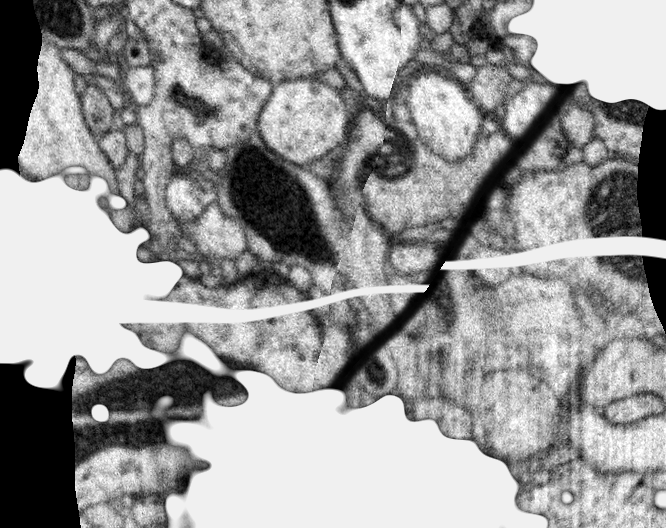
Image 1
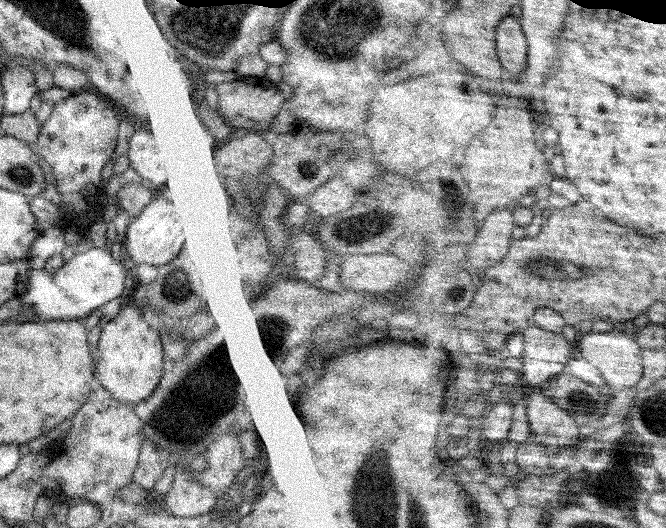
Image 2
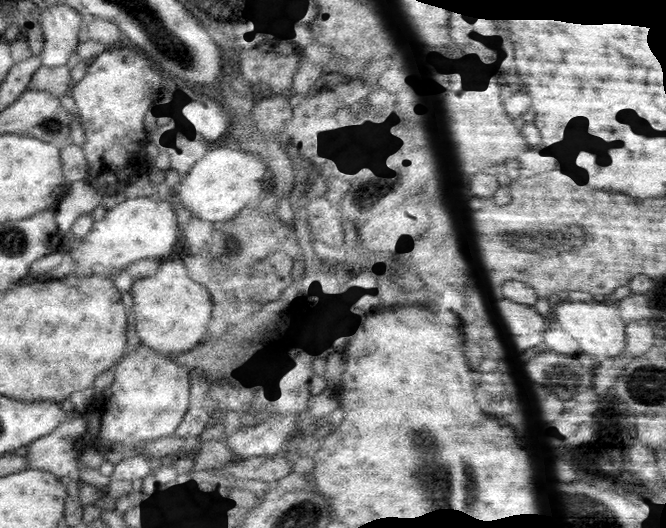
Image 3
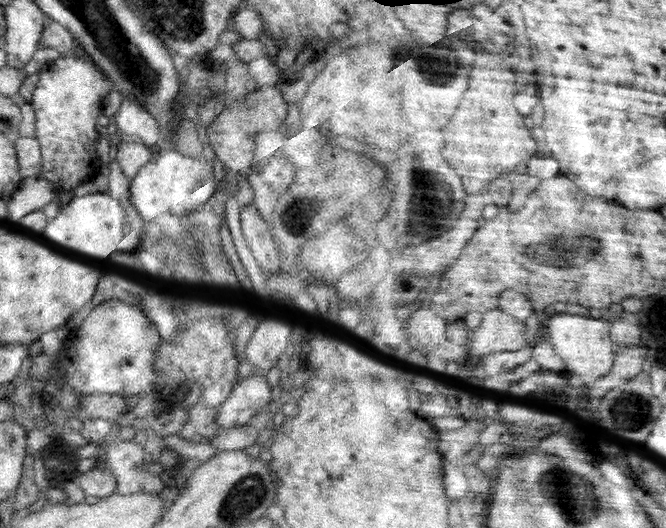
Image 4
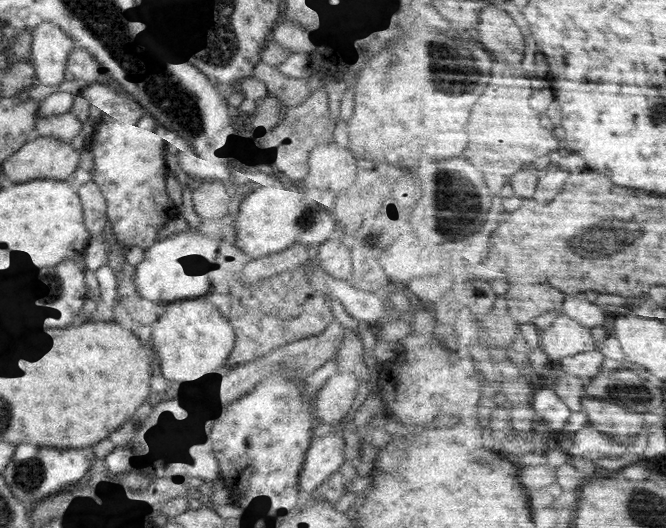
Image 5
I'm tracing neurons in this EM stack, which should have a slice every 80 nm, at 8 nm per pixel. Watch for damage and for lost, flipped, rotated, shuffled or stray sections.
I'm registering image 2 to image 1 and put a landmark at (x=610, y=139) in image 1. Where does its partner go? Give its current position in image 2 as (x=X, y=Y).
(x=256, y=36)

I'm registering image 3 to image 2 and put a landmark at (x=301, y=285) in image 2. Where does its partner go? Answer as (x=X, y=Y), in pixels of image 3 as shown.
(x=328, y=260)

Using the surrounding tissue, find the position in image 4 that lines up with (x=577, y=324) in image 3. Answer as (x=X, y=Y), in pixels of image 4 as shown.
(x=571, y=340)

